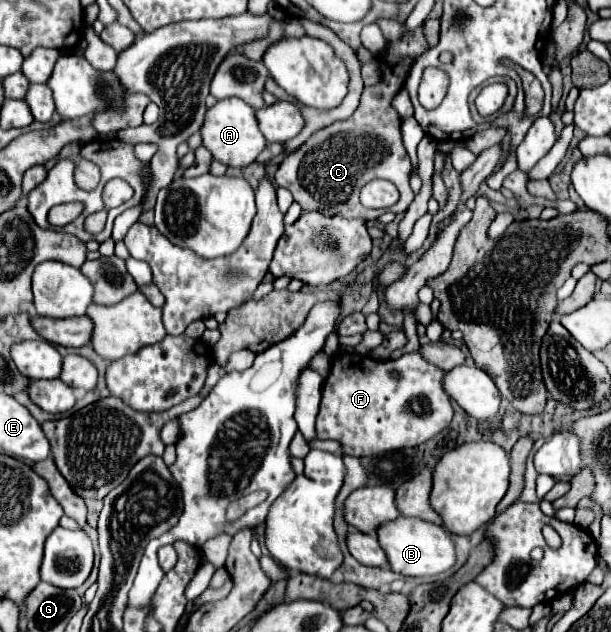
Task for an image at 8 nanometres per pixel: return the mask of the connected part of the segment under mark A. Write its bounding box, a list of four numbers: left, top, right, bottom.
[201,97,267,167]

